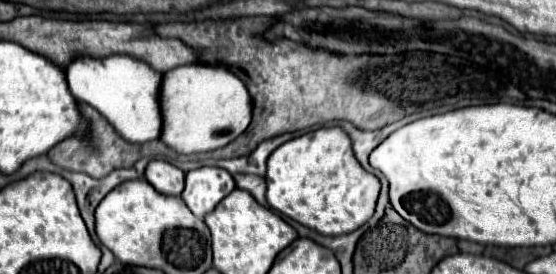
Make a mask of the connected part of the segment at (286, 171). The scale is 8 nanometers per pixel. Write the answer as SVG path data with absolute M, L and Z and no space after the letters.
M322 127L310 133L304 133L300 137L294 137L280 145L272 157L268 159L268 173L266 173L266 199L272 209L278 213L298 221L300 225L314 229L322 235L346 235L362 227L374 213L376 199L380 193L380 181L376 175L362 169L362 165L356 161L350 145L350 137L340 127Z

